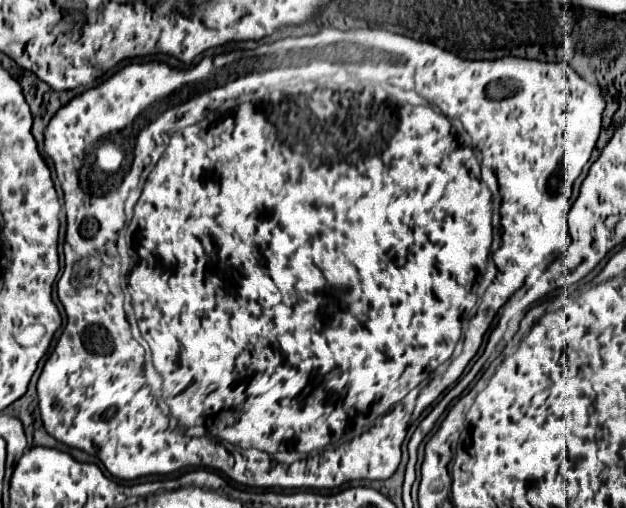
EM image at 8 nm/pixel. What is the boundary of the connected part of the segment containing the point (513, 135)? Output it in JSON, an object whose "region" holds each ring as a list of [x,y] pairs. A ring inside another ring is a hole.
{"region":[[[320,28],[320,29],[319,29],[319,31],[318,31],[318,32],[317,32],[317,33],[315,33],[315,34],[307,34],[307,35],[305,35],[305,36],[287,36],[287,37],[286,37],[286,38],[283,38],[283,40],[279,40],[279,42],[275,42],[275,44],[263,44],[263,45],[261,45],[261,46],[259,46],[259,47],[258,47],[258,48],[255,48],[255,49],[253,49],[253,50],[249,50],[249,58],[255,58],[255,57],[256,57],[256,56],[257,56],[257,57],[262,57],[262,56],[263,56],[263,57],[264,57],[264,56],[265,56],[265,60],[239,60],[239,59],[240,59],[240,57],[235,57],[235,58],[231,58],[231,57],[229,57],[229,53],[223,53],[223,54],[221,54],[221,56],[215,56],[215,58],[209,58],[209,56],[207,56],[207,58],[203,58],[203,60],[201,60],[201,62],[199,62],[199,64],[195,64],[195,66],[193,66],[193,68],[187,68],[187,70],[175,70],[175,68],[169,68],[169,66],[167,66],[167,64],[159,64],[159,62],[145,62],[145,64],[129,64],[129,66],[125,66],[125,68],[123,68],[123,70],[121,70],[121,72],[117,72],[117,74],[115,74],[115,76],[111,76],[111,78],[109,78],[109,80],[105,80],[105,82],[103,82],[103,84],[99,84],[99,86],[97,86],[97,88],[91,88],[91,90],[87,90],[87,92],[83,92],[83,94],[79,94],[79,96],[75,96],[75,98],[73,98],[73,100],[71,100],[71,102],[69,102],[69,104],[67,104],[67,106],[63,106],[63,108],[61,108],[61,110],[59,110],[59,112],[57,112],[57,114],[55,114],[55,116],[53,116],[53,118],[51,118],[51,122],[49,122],[49,126],[47,126],[47,130],[45,130],[45,152],[47,152],[47,154],[49,154],[49,156],[51,156],[51,158],[53,158],[53,160],[55,160],[55,172],[57,172],[57,178],[59,178],[59,182],[61,182],[61,188],[63,188],[63,192],[65,192],[65,210],[67,210],[67,234],[65,234],[65,244],[63,244],[63,252],[65,252],[65,272],[63,272],[63,276],[61,276],[61,278],[59,278],[59,282],[57,282],[57,292],[59,292],[59,300],[61,300],[61,302],[63,302],[63,306],[65,306],[65,312],[67,312],[67,326],[65,326],[65,330],[63,330],[63,334],[61,334],[61,336],[59,336],[59,340],[57,340],[57,346],[55,346],[55,350],[53,350],[53,352],[51,352],[51,356],[49,356],[49,358],[47,358],[47,362],[45,362],[45,366],[43,366],[43,372],[41,372],[41,376],[39,376],[39,382],[37,382],[37,398],[39,398],[39,412],[41,412],[41,420],[43,420],[43,424],[45,424],[45,430],[47,430],[47,432],[49,432],[49,434],[51,434],[51,436],[53,436],[53,438],[55,438],[55,440],[59,440],[59,442],[63,442],[63,444],[67,444],[67,446],[71,446],[71,448],[79,448],[79,450],[83,450],[83,452],[87,452],[87,454],[91,454],[91,456],[97,456],[97,458],[99,458],[99,460],[101,460],[101,462],[103,462],[103,464],[105,464],[105,468],[107,468],[107,470],[109,470],[109,474],[111,474],[111,476],[115,476],[115,478],[121,478],[121,480],[135,480],[135,478],[141,478],[141,476],[153,476],[153,474],[171,474],[171,472],[177,472],[177,470],[181,470],[181,468],[209,468],[209,470],[217,470],[217,472],[223,472],[223,474],[225,474],[225,476],[227,476],[227,478],[231,478],[231,480],[237,480],[237,482],[243,482],[243,484],[245,484],[245,486],[253,486],[253,488],[287,488],[287,490],[291,490],[291,488],[313,488],[313,490],[323,490],[323,488],[337,488],[337,486],[341,486],[341,484],[345,484],[345,482],[351,482],[351,480],[363,480],[363,478],[367,478],[367,480],[385,480],[385,478],[389,478],[389,476],[391,476],[391,474],[393,474],[393,472],[395,472],[395,470],[397,470],[397,466],[399,466],[399,460],[401,460],[401,444],[403,444],[403,440],[405,440],[405,434],[407,434],[407,426],[409,426],[409,422],[411,422],[411,420],[413,420],[413,416],[415,416],[415,418],[417,418],[417,416],[419,416],[419,414],[421,414],[421,412],[423,412],[423,410],[425,410],[425,408],[427,408],[427,406],[429,406],[429,404],[431,404],[431,400],[435,400],[435,398],[437,398],[437,396],[439,396],[439,394],[441,394],[441,392],[443,392],[443,390],[447,390],[447,388],[449,388],[449,386],[451,386],[451,384],[455,384],[455,380],[457,380],[457,378],[459,378],[459,376],[461,376],[461,372],[463,372],[463,368],[465,368],[465,366],[467,366],[467,364],[469,364],[469,360],[471,360],[471,358],[473,358],[473,356],[475,356],[475,352],[477,352],[477,350],[479,350],[479,346],[481,346],[481,340],[483,340],[483,334],[485,334],[485,330],[487,330],[487,328],[489,328],[489,324],[491,324],[491,322],[493,322],[493,318],[495,318],[495,314],[497,314],[497,310],[499,310],[499,308],[501,308],[501,306],[503,306],[503,304],[505,304],[505,302],[507,302],[507,298],[509,298],[509,296],[511,296],[511,294],[513,294],[513,292],[515,292],[515,290],[519,290],[519,288],[521,288],[521,284],[523,284],[523,282],[524,282],[524,283],[525,283],[525,282],[536,282],[536,281],[537,281],[537,280],[538,280],[538,278],[539,278],[539,276],[541,276],[541,274],[542,274],[542,273],[543,273],[543,271],[544,271],[544,270],[545,270],[545,269],[546,269],[546,268],[547,268],[547,267],[548,267],[548,265],[549,265],[549,264],[552,264],[552,263],[553,263],[553,261],[555,261],[555,260],[556,260],[556,259],[557,259],[557,258],[558,258],[558,256],[560,256],[560,255],[561,255],[561,254],[562,254],[562,253],[563,253],[563,252],[565,252],[565,250],[566,250],[566,249],[567,249],[567,246],[569,246],[569,242],[571,242],[571,238],[570,238],[570,235],[569,235],[569,231],[568,231],[568,226],[567,226],[567,215],[568,215],[568,212],[569,212],[569,211],[570,211],[570,209],[569,209],[569,206],[571,206],[571,204],[573,204],[573,203],[574,203],[574,202],[572,202],[572,200],[571,200],[571,192],[573,192],[573,182],[575,182],[575,178],[577,178],[577,176],[579,176],[579,174],[581,174],[581,170],[583,170],[583,166],[585,166],[585,164],[587,164],[587,160],[589,160],[589,156],[591,156],[591,152],[593,152],[593,148],[595,148],[595,142],[597,142],[597,136],[599,136],[599,130],[601,130],[601,112],[603,112],[603,108],[605,108],[605,96],[603,96],[603,92],[601,92],[601,90],[599,90],[599,88],[597,88],[597,86],[595,86],[595,84],[589,84],[589,82],[585,82],[585,80],[583,80],[583,78],[581,78],[581,76],[577,76],[577,74],[575,74],[575,70],[573,70],[573,68],[571,68],[571,66],[569,66],[569,64],[551,64],[551,62],[539,62],[539,60],[523,60],[523,58],[501,58],[501,60],[463,60],[463,58],[459,58],[459,56],[455,56],[455,54],[451,54],[451,52],[445,52],[445,50],[441,50],[441,48],[437,48],[437,46],[435,46],[435,44],[425,44],[425,42],[419,42],[419,40],[413,40],[413,38],[407,38],[407,36],[399,36],[399,34],[391,34],[391,32],[387,32],[387,30],[381,30],[381,29],[379,29],[379,28],[378,28],[378,29],[357,29],[357,30],[350,30],[350,31],[338,31],[338,30],[337,30],[337,29],[332,29],[332,28]],[[447,80],[453,80],[453,82],[455,82],[455,84],[451,84],[451,86],[449,86],[449,84],[447,84]],[[263,86],[264,86],[264,88],[265,88],[265,96],[263,96],[263,98],[261,98],[261,100],[257,100],[257,102],[249,102],[249,104],[237,104],[237,106],[235,106],[235,108],[231,108],[231,110],[219,110],[219,106],[221,106],[221,104],[223,104],[223,102],[225,102],[225,100],[231,100],[231,98],[237,98],[237,96],[241,96],[241,94],[247,94],[247,92],[255,92],[255,90],[258,90],[258,89],[259,89],[259,88],[262,88],[262,87],[263,87]],[[408,95],[409,95],[409,96],[410,96],[410,97],[411,97],[411,101],[412,101],[412,97],[413,97],[413,96],[414,96],[414,97],[415,97],[415,100],[414,100],[414,101],[415,101],[415,103],[416,103],[416,105],[427,105],[427,100],[429,100],[429,104],[433,104],[433,106],[437,106],[437,108],[439,108],[439,110],[441,110],[441,112],[443,112],[443,114],[445,114],[445,116],[449,116],[449,118],[455,118],[455,120],[459,120],[459,122],[461,122],[461,124],[463,124],[463,130],[465,130],[465,132],[467,132],[467,134],[469,134],[469,136],[471,136],[471,146],[473,146],[473,148],[477,148],[477,150],[479,150],[479,151],[477,151],[477,150],[475,150],[475,152],[481,152],[481,156],[483,156],[483,160],[481,160],[481,164],[483,164],[483,166],[485,166],[485,167],[482,167],[482,168],[481,168],[481,166],[479,166],[479,160],[478,160],[478,159],[477,159],[477,157],[476,157],[476,155],[475,155],[475,153],[474,153],[474,151],[473,151],[473,150],[472,150],[472,148],[471,148],[471,147],[469,147],[469,146],[465,146],[465,145],[460,145],[460,146],[459,146],[459,144],[449,144],[449,148],[429,148],[429,144],[425,144],[425,118],[423,118],[423,116],[425,116],[425,114],[419,114],[419,112],[417,112],[417,114],[415,114],[415,106],[411,106],[411,104],[407,104],[407,102],[399,102],[399,100],[400,100],[400,99],[401,99],[401,98],[402,98],[402,99],[403,99],[403,97],[405,97],[405,98],[406,98],[406,99],[407,99],[407,96],[408,96]],[[197,108],[199,108],[199,110],[201,110],[201,112],[205,112],[205,120],[203,120],[203,122],[201,122],[201,124],[195,124],[195,126],[189,126],[189,128],[183,128],[183,130],[177,130],[177,132],[175,132],[175,134],[173,134],[173,136],[171,136],[171,144],[169,144],[169,146],[167,146],[167,150],[165,150],[165,154],[163,154],[163,158],[161,158],[161,160],[159,160],[159,162],[157,162],[157,166],[155,166],[155,170],[153,170],[153,172],[151,172],[151,174],[149,174],[149,178],[147,178],[147,182],[145,182],[145,186],[143,186],[143,192],[141,192],[141,198],[139,198],[139,202],[137,202],[137,204],[135,204],[135,212],[133,212],[133,220],[131,220],[131,224],[129,224],[129,230],[127,230],[127,234],[129,234],[129,238],[131,238],[131,258],[133,258],[133,266],[131,266],[131,268],[133,268],[133,270],[131,270],[131,274],[129,274],[129,276],[127,276],[127,286],[129,286],[129,292],[131,292],[131,298],[133,298],[133,308],[135,308],[135,314],[137,314],[137,320],[139,320],[139,328],[141,328],[141,334],[143,334],[143,338],[145,338],[145,340],[147,340],[147,344],[149,344],[149,346],[151,346],[151,352],[153,352],[153,364],[155,364],[155,368],[157,368],[157,370],[159,370],[159,372],[161,372],[161,376],[163,376],[163,398],[165,398],[165,404],[167,404],[167,406],[169,406],[169,408],[171,408],[171,416],[175,416],[175,418],[177,418],[177,420],[179,420],[179,426],[177,426],[177,424],[178,424],[178,421],[177,421],[177,420],[176,420],[176,419],[175,419],[175,418],[170,418],[170,419],[169,419],[169,418],[167,418],[167,416],[169,416],[169,408],[167,408],[167,406],[165,406],[165,404],[163,404],[163,400],[161,400],[161,378],[157,378],[157,376],[155,376],[155,374],[153,374],[153,370],[147,370],[147,376],[149,376],[149,384],[151,384],[151,388],[153,388],[153,392],[155,392],[155,396],[157,396],[157,402],[159,402],[159,406],[161,406],[161,408],[159,408],[159,406],[155,406],[155,400],[153,400],[153,392],[151,392],[151,388],[149,388],[149,386],[147,386],[147,382],[145,382],[145,372],[143,372],[143,366],[145,366],[145,354],[143,354],[143,348],[141,348],[141,346],[139,346],[139,344],[137,344],[137,342],[135,342],[135,338],[133,338],[133,336],[131,336],[131,326],[129,326],[129,320],[127,320],[127,314],[125,314],[125,308],[123,308],[123,304],[125,304],[125,294],[123,294],[123,290],[121,290],[121,262],[119,262],[119,252],[117,252],[117,236],[119,236],[119,230],[121,230],[121,228],[123,228],[123,226],[125,226],[125,212],[123,212],[123,202],[125,202],[125,198],[127,198],[127,196],[129,196],[129,192],[131,192],[131,184],[139,184],[139,176],[141,176],[141,172],[143,172],[143,168],[145,168],[145,166],[147,166],[147,162],[149,162],[149,150],[153,150],[153,148],[155,148],[155,146],[157,146],[157,144],[159,144],[159,138],[161,138],[161,136],[167,136],[167,134],[165,134],[165,132],[167,132],[167,130],[169,130],[169,126],[173,126],[173,124],[175,124],[175,122],[179,122],[179,120],[181,120],[181,118],[183,118],[183,116],[185,116],[185,112],[187,112],[187,110],[197,110]],[[111,140],[121,140],[121,142],[125,142],[125,144],[133,144],[133,148],[131,148],[131,146],[127,146],[127,156],[125,156],[125,160],[123,160],[123,164],[121,164],[121,168],[119,168],[119,170],[117,170],[117,172],[113,172],[113,174],[109,174],[109,172],[103,172],[103,170],[101,170],[101,168],[99,168],[99,166],[97,166],[97,162],[95,162],[95,150],[97,150],[97,148],[99,148],[99,146],[101,146],[101,144],[103,144],[103,142],[111,142]],[[477,295],[478,295],[478,296],[479,296],[479,297],[480,297],[480,298],[481,298],[481,297],[482,297],[482,296],[483,296],[483,298],[481,298],[481,304],[479,304],[479,308],[477,308],[477,312],[475,312],[475,316],[473,316],[473,318],[471,318],[471,320],[469,320],[469,326],[467,326],[467,338],[465,338],[465,340],[463,340],[463,350],[461,350],[461,348],[462,348],[462,343],[461,343],[461,342],[459,342],[459,340],[461,340],[461,320],[463,320],[463,316],[467,316],[467,314],[471,314],[471,310],[473,310],[473,308],[475,308],[475,304],[477,304]],[[431,360],[437,360],[437,364],[443,364],[443,362],[447,362],[447,365],[443,365],[443,366],[444,366],[444,367],[439,367],[439,373],[441,373],[441,374],[433,374],[433,378],[431,378],[431,380],[429,380],[429,384],[427,384],[427,386],[423,386],[423,388],[421,388],[421,394],[419,394],[419,398],[417,398],[417,400],[415,400],[415,414],[413,414],[413,416],[411,416],[411,414],[409,414],[409,412],[407,412],[407,410],[404,410],[404,409],[403,409],[403,407],[394,407],[394,408],[391,408],[391,406],[393,406],[393,404],[397,404],[397,402],[401,402],[401,400],[403,400],[403,398],[405,398],[405,396],[407,396],[407,392],[409,392],[409,390],[411,390],[411,388],[415,388],[415,386],[417,386],[417,384],[419,384],[419,382],[421,382],[421,380],[423,380],[423,378],[425,378],[425,368],[427,368],[427,364],[429,364],[429,362],[431,362]],[[377,404],[381,404],[381,406],[387,406],[387,408],[391,408],[391,410],[387,410],[387,414],[383,414],[383,416],[381,416],[381,418],[377,418],[377,420],[375,420],[375,428],[377,428],[377,434],[361,434],[361,436],[355,436],[355,438],[351,438],[351,440],[349,440],[349,442],[339,442],[339,444],[333,444],[333,446],[329,446],[329,444],[331,444],[331,442],[333,442],[333,438],[341,438],[341,436],[343,436],[343,432],[345,432],[345,430],[347,430],[347,428],[349,428],[349,424],[351,424],[351,422],[353,422],[353,418],[355,418],[355,414],[357,414],[357,412],[359,412],[359,410],[361,410],[361,412],[369,412],[369,410],[371,410],[371,408],[375,408],[375,406],[377,406]],[[206,428],[207,428],[207,430],[209,430],[209,432],[211,432],[211,434],[213,434],[213,436],[217,436],[217,438],[219,438],[219,440],[227,440],[227,442],[231,442],[231,444],[237,444],[237,446],[239,446],[239,448],[259,448],[259,450],[263,450],[263,452],[267,452],[267,454],[273,454],[273,452],[279,452],[279,450],[289,450],[289,448],[297,448],[297,450],[303,450],[303,452],[313,452],[313,450],[317,450],[317,452],[315,452],[315,454],[313,454],[313,458],[311,458],[311,456],[307,456],[307,458],[305,458],[305,460],[299,460],[299,462],[293,462],[293,464],[291,464],[291,466],[287,466],[287,464],[281,464],[281,462],[275,462],[275,480],[261,480],[261,478],[257,478],[257,474],[255,474],[255,476],[253,476],[253,474],[251,474],[251,478],[249,478],[249,470],[253,470],[253,468],[251,468],[251,466],[249,466],[249,462],[247,462],[247,460],[245,460],[245,458],[243,458],[243,456],[241,456],[241,454],[239,454],[239,452],[231,452],[231,450],[227,450],[227,448],[225,448],[225,446],[223,446],[223,444],[221,444],[221,442],[219,442],[219,440],[217,440],[217,438],[211,438],[211,436],[204,436],[204,435],[206,435],[206,433],[207,433],[207,430],[206,430]]]}

